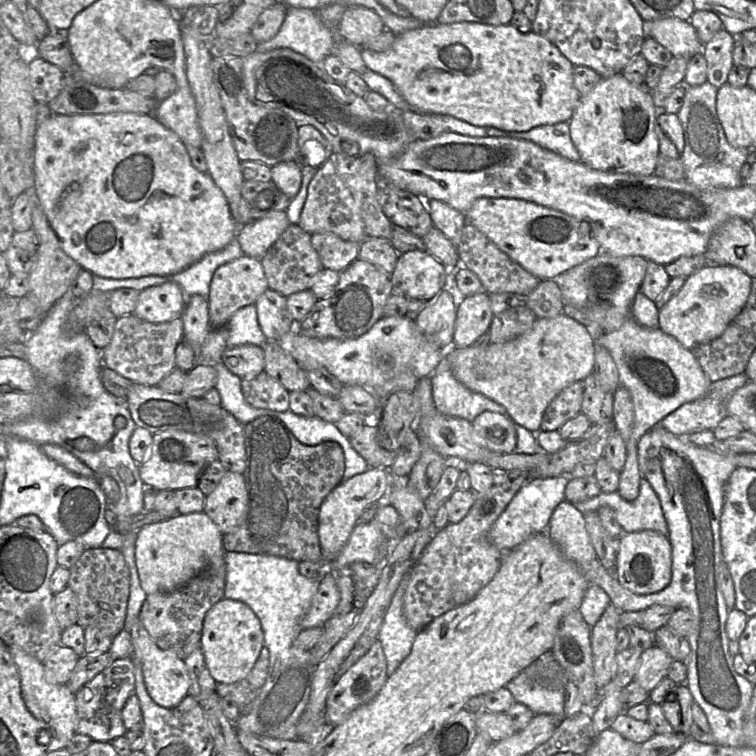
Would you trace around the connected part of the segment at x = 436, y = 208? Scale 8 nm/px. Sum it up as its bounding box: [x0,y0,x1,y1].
[426,199,467,248]

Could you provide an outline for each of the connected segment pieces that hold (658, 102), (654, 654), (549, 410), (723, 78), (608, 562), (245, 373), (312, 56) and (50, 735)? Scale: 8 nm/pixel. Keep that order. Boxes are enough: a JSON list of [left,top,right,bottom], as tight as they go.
[[651,56,690,111],[634,644,674,693],[540,382,583,430],[702,28,735,89],[584,512,619,576],[221,344,265,379],[258,7,336,64],[8,647,77,752]]

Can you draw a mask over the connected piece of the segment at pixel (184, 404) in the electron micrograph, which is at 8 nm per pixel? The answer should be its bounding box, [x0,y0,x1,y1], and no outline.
[127,383,246,474]

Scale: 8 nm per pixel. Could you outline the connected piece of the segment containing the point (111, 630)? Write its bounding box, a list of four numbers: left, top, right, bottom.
[67,548,130,638]

